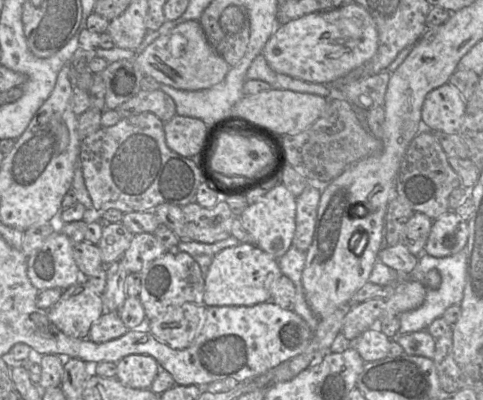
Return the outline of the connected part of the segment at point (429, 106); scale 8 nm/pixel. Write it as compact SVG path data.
M450 82L430 91L423 102L422 127L458 134L466 114L466 101Z

